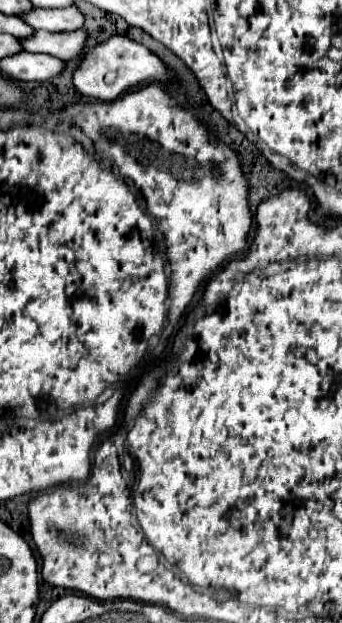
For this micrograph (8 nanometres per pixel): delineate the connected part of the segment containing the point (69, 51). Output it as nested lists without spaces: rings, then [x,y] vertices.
[[[34,31],[32,37],[26,37],[20,41],[24,51],[32,53],[46,53],[54,55],[62,61],[76,59],[84,47],[86,31],[66,31],[66,33],[50,33],[50,31]]]

